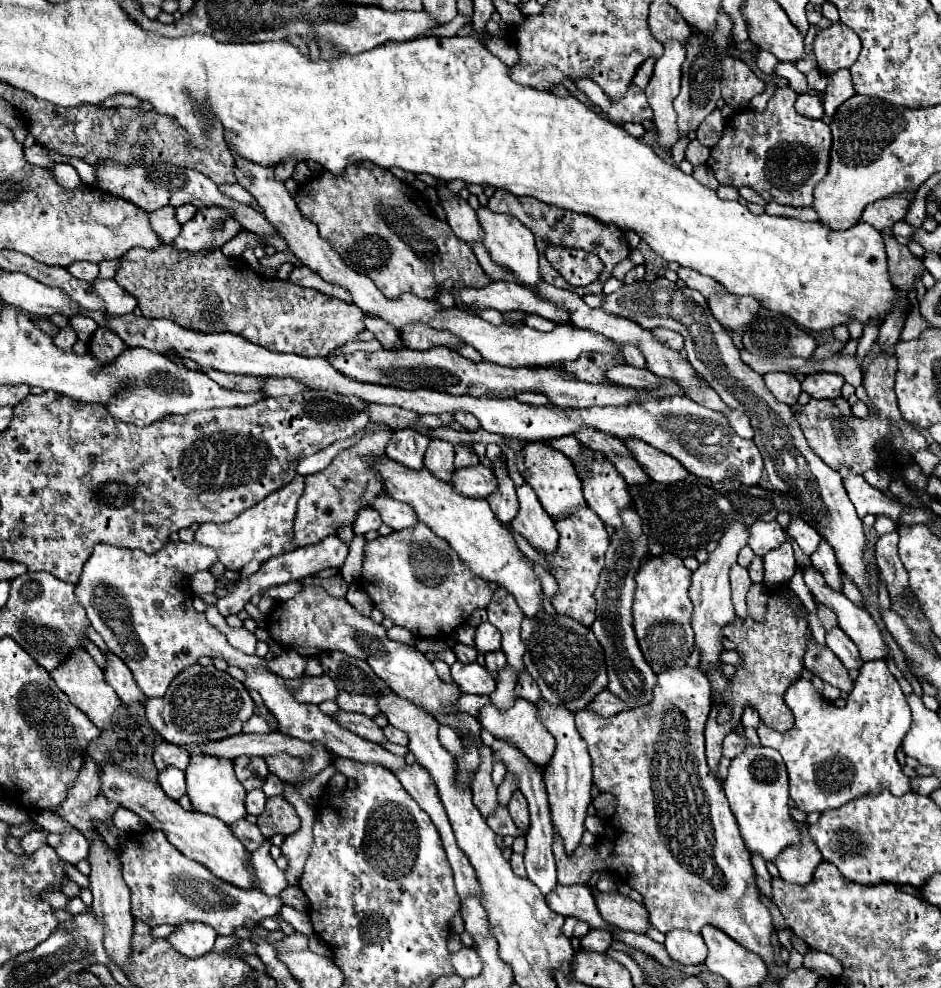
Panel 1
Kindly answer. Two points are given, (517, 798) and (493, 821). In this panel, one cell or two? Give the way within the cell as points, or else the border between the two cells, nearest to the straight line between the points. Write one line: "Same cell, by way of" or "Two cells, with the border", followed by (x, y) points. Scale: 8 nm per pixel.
Two cells, with the border (507, 806), (508, 811), (510, 812), (512, 819), (514, 820), (514, 823), (524, 833)

